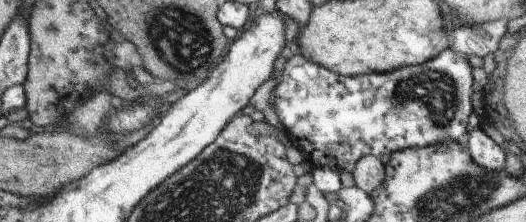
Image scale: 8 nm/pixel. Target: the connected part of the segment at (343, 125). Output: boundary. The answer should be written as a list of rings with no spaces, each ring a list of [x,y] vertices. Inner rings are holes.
[[[451,48],[442,50],[437,53],[432,59],[425,60],[424,63],[418,65],[411,65],[400,69],[395,69],[389,72],[382,73],[365,73],[364,75],[357,75],[354,77],[339,76],[322,66],[312,63],[308,59],[304,59],[301,55],[295,55],[285,64],[282,64],[279,69],[277,77],[277,84],[274,86],[271,92],[270,103],[274,107],[277,116],[286,128],[287,137],[293,145],[296,145],[303,154],[305,154],[305,160],[309,164],[317,167],[332,168],[337,171],[344,170],[350,172],[354,167],[354,164],[362,156],[375,155],[376,157],[391,155],[392,152],[402,151],[404,148],[409,147],[424,147],[428,144],[440,143],[445,139],[453,139],[459,141],[460,136],[465,132],[467,128],[467,116],[471,114],[471,67],[467,63],[467,58],[455,54]]]

